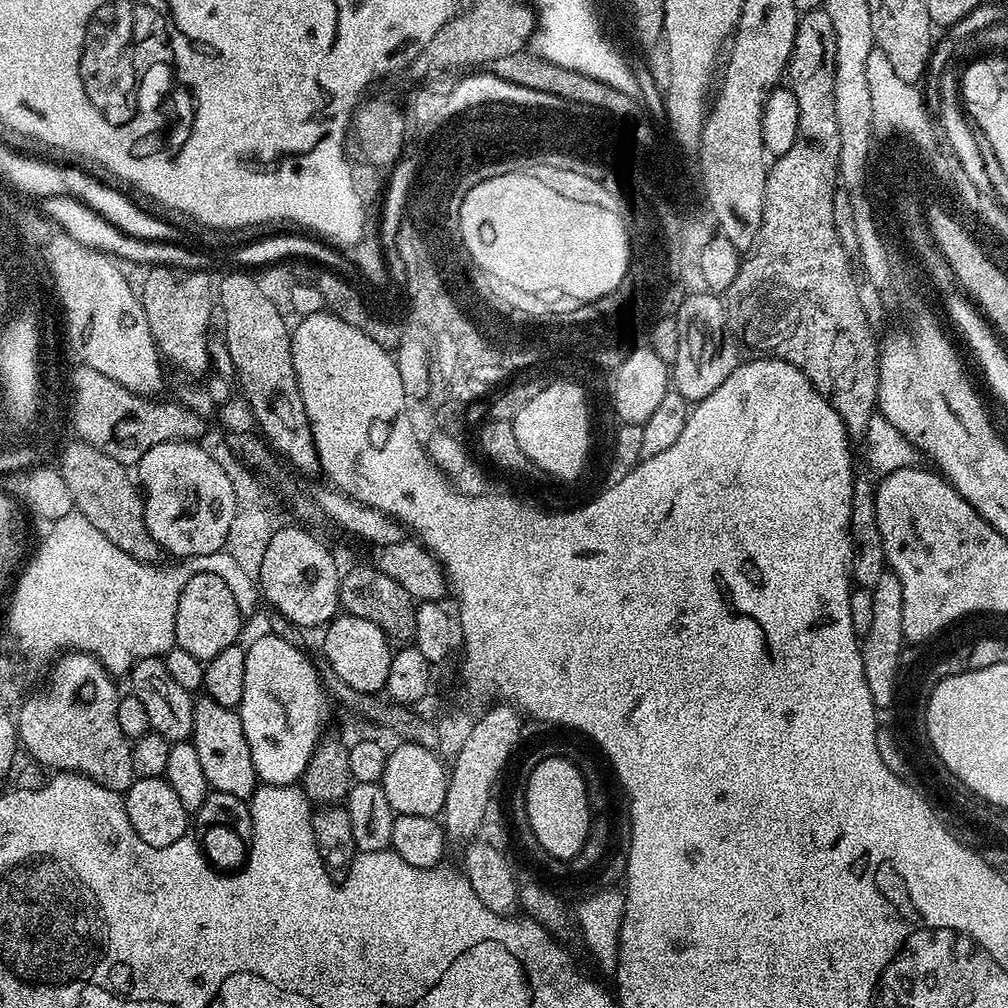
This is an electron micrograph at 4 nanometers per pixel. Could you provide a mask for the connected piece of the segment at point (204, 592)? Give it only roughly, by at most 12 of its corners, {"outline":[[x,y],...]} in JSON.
{"outline":[[215,574],[190,577],[176,647],[205,662],[237,643],[242,617]]}

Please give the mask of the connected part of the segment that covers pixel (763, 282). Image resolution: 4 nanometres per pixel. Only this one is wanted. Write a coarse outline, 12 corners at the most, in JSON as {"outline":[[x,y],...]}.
{"outline":[[838,117],[779,153],[759,239],[728,287],[743,347],[789,360],[849,437],[878,408],[833,235]]}

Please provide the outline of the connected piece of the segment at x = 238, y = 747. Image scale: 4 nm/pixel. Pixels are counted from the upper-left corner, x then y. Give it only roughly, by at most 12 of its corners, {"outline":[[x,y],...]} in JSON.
{"outline":[[194,703],[209,789],[243,801],[258,777],[237,709]]}

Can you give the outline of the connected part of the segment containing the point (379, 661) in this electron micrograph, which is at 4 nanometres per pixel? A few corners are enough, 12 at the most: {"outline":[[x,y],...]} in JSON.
{"outline":[[366,618],[327,625],[323,659],[345,684],[383,693],[394,649]]}

